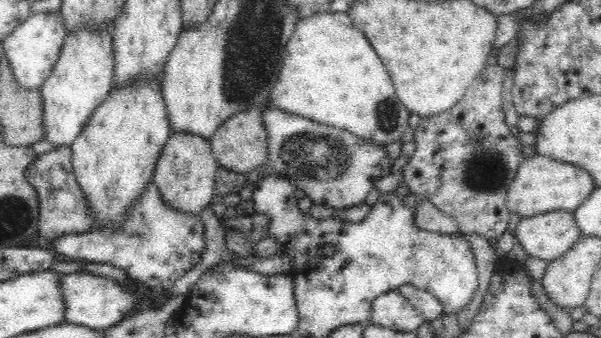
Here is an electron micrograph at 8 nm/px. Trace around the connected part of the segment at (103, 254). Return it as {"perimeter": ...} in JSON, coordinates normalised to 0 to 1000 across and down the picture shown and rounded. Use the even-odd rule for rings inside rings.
{"perimeter":[[[256,536],[245,544],[245,556],[225,592],[221,612],[211,633],[211,648],[201,672],[183,678],[151,678],[133,692],[110,692],[82,710],[82,734],[106,772],[146,775],[148,781],[183,781],[203,793],[216,817],[225,840],[245,858],[246,867],[263,873],[283,855],[306,811],[333,775],[333,746],[339,740],[339,666],[333,654],[333,636],[313,636],[290,624],[286,612],[270,595],[263,577],[263,559]]]}

